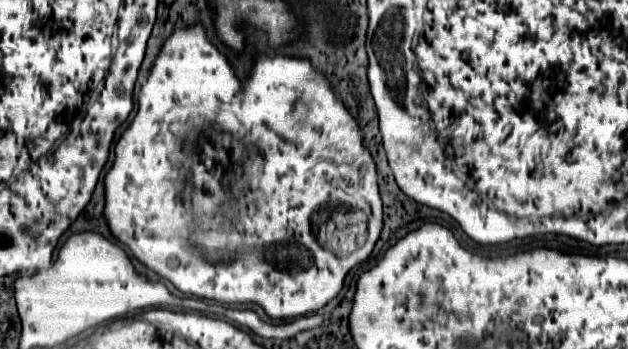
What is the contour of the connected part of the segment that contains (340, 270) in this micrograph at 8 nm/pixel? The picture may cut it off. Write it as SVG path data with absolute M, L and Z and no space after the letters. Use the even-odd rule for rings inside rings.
M194 26L194 28L182 28L182 30L176 30L176 32L174 32L174 34L172 34L172 36L170 36L170 38L168 38L168 40L166 40L166 42L164 42L164 46L162 46L162 52L160 52L160 56L158 56L158 58L156 58L156 62L154 62L154 66L152 66L152 70L150 70L150 76L148 76L148 78L146 78L146 82L144 82L144 84L142 84L142 90L140 90L140 102L138 102L138 112L136 112L136 116L134 116L134 120L132 120L132 124L130 124L130 126L128 126L128 130L126 130L126 132L124 132L124 134L122 134L122 136L120 136L120 140L118 140L118 144L116 144L116 160L114 160L114 166L112 166L112 170L110 170L110 172L108 172L108 174L106 174L106 180L104 180L104 184L106 184L106 208L104 208L104 216L106 216L106 220L108 220L108 226L110 226L110 230L112 230L112 234L114 234L114 236L116 236L116 238L118 238L118 240L120 240L120 242L122 242L122 244L126 244L126 246L128 246L128 248L130 248L130 250L132 250L132 254L134 254L134 256L136 256L136 258L138 258L138 260L140 260L140 262L144 262L144 264L148 264L148 268L150 268L150 270L154 270L154 272L158 272L158 274L160 274L160 276L162 276L162 278L166 278L166 280L168 280L168 282L172 282L172 284L174 284L174 286L176 286L176 288L178 288L178 290L180 290L180 292L182 292L182 294L188 294L188 296L192 296L192 294L194 294L194 296L198 296L198 298L210 298L210 300L218 300L218 302L226 302L226 304L236 304L236 302L238 302L238 304L248 304L248 302L252 302L252 304L258 304L258 306L262 306L262 308L264 308L264 310L266 310L266 314L268 314L268 316L270 316L270 318L292 318L292 316L302 316L302 314L308 314L308 312L316 312L316 310L320 310L320 308L322 308L322 306L324 306L324 304L326 304L326 302L330 302L330 300L332 300L332 298L334 298L334 296L336 296L336 294L338 294L338 292L340 292L340 288L342 288L342 282L344 282L344 276L346 276L346 274L348 274L348 270L350 270L350 268L352 268L352 266L356 266L356 264L360 264L360 262L364 262L364 260L366 260L366 258L368 258L368 256L370 256L370 252L372 252L372 248L374 248L374 244L376 244L376 240L378 240L378 236L380 236L380 230L382 230L382 200L380 200L380 192L378 192L378 180L376 180L376 166L374 166L374 162L372 162L372 156L370 156L370 152L368 152L368 150L366 150L366 148L364 148L364 146L362 146L362 132L360 132L360 126L358 126L358 124L356 124L356 120L354 120L354 118L352 118L352 116L350 116L350 114L348 114L348 110L346 110L346 108L344 108L344 106L342 106L342 102L340 102L340 100L338 100L338 98L336 98L336 94L334 94L334 92L332 92L332 88L330 88L330 84L328 84L328 82L326 82L326 80L324 80L324 76L322 76L322 74L318 74L318 72L316 72L316 70L314 70L314 68L312 68L312 64L310 64L310 62L308 62L308 60L298 60L298 58L288 58L288 56L258 56L258 58L256 58L256 64L254 64L254 68L252 68L252 74L250 74L250 78L248 78L248 80L244 80L244 82L240 82L240 80L238 80L238 78L236 78L236 74L234 74L234 70L232 70L232 66L230 66L230 64L228 64L228 60L226 60L226 58L224 58L224 54L222 54L222 52L218 52L218 46L216 46L216 44L214 44L214 42L210 42L210 40L208 40L208 36L206 36L206 32L204 32L204 28L202 28L202 26ZM190 134L196 134L196 136L198 136L198 138L200 138L200 140L202 140L202 138L204 138L204 136L210 136L210 144L208 144L208 146L206 146L206 148L204 148L204 150L202 150L202 148L198 148L198 150L196 150L196 154L194 154L194 152L192 152L192 158L190 158L190 154L188 154L188 152L186 152L186 150L184 150L184 146L186 146L186 140L188 140L188 136L190 136ZM240 162L242 162L242 176L240 176L240 178L238 178L238 179L234 179L234 180L233 180L233 181L232 181L232 182L231 182L231 183L232 183L232 184L229 184L229 189L228 189L228 191L229 191L229 193L230 193L230 194L231 194L231 196L232 196L232 197L233 197L233 201L232 201L232 202L230 202L230 198L228 198L228 196L226 196L226 194L224 194L224 186L222 186L222 180L220 180L220 178L222 178L222 174L228 174L228 172L230 172L230 168L232 168L232 166L234 166L234 164L240 164ZM192 176L194 176L194 186L196 186L196 188L198 188L198 192L196 192L196 194L194 194L194 196L192 196L192 198L190 198L190 194L192 194L192 192L190 192L190 188L188 188L188 186L190 186L190 184L192 184L192 180L190 180L190 178L192 178ZM226 202L230 202L230 203L228 203L228 204L227 204L227 205L226 205L226 208L224 208L224 210L222 210L222 208L220 208L220 206L222 206L222 204L226 204ZM330 202L346 202L346 204L354 204L354 208L358 208L358 210L362 210L362 212L364 212L364 214L366 214L366 216L368 216L368 236L366 236L366 242L362 242L362 246L358 246L358 252L350 252L350 254L346 254L346 256L334 256L334 252L326 252L326 248L322 248L322 246L320 246L320 244L318 244L318 240L316 240L316 234L314 234L314 232L312 232L312 222L310 222L310 218L312 218L312 214L314 214L314 212L316 212L316 210L318 210L318 208L320 208L320 206L322 206L322 204L330 204ZM226 212L230 212L230 214L234 214L234 224L232 224L232 222L228 222L228 220L226 220Z

